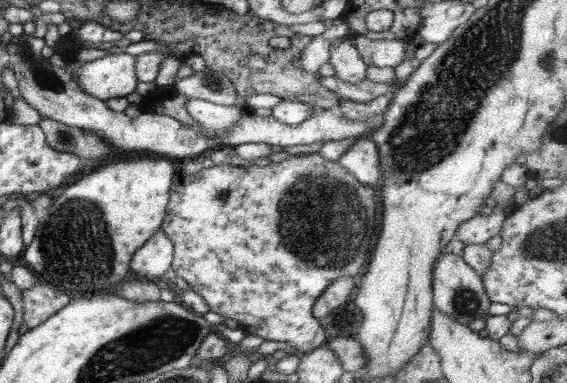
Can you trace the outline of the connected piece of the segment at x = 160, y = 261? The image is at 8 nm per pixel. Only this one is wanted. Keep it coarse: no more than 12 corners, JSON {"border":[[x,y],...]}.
{"border":[[159,229],[133,254],[139,280],[164,277],[173,242]]}

